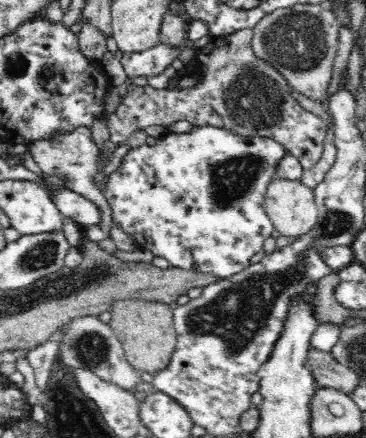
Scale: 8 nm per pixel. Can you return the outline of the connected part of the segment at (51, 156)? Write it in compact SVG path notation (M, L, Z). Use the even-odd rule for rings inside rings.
M76 126L71 130L58 128L53 131L53 134L49 138L34 140L32 143L26 145L26 149L30 150L30 153L34 156L34 160L36 160L37 167L42 173L66 176L68 178L68 189L84 197L92 198L92 201L100 206L102 222L99 224L99 227L109 234L113 226L112 211L108 206L107 199L103 196L102 186L96 185L94 180L97 171L95 161L98 147L92 138L90 127Z

